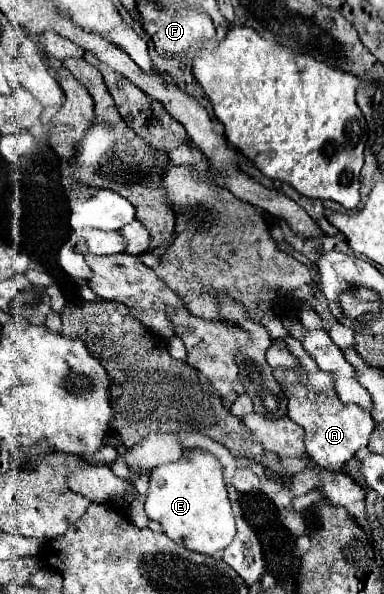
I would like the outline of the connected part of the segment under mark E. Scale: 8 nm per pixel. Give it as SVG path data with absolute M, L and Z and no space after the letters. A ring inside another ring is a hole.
M184 450L184 458L178 462L150 472L146 514L150 520L160 522L162 532L176 544L206 556L220 556L236 534L232 506L222 480L222 466L212 454L208 456L200 450Z

